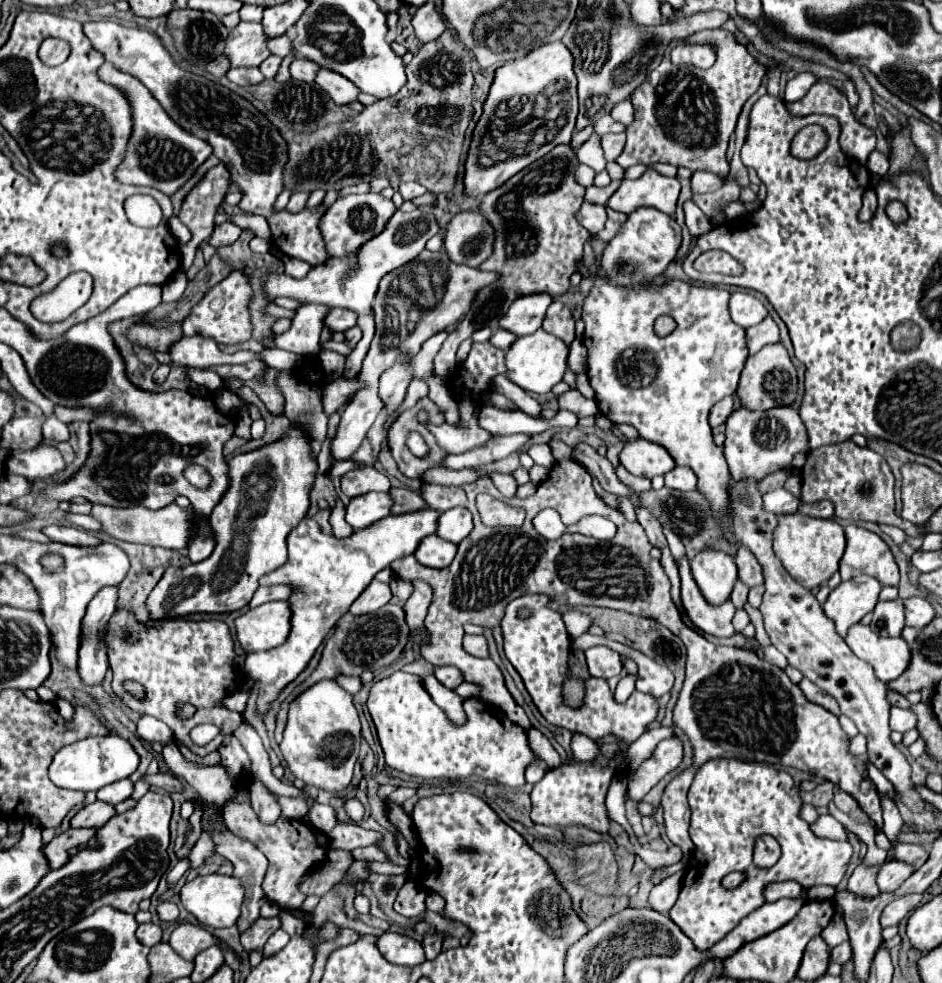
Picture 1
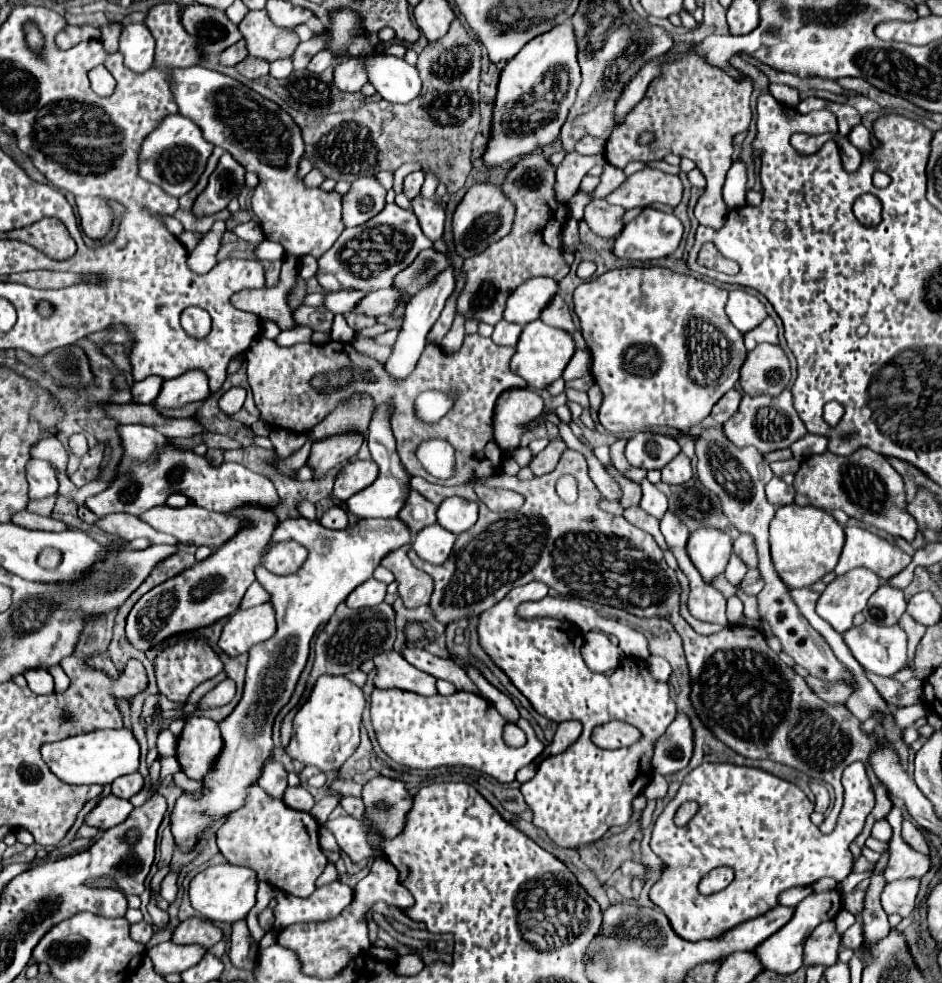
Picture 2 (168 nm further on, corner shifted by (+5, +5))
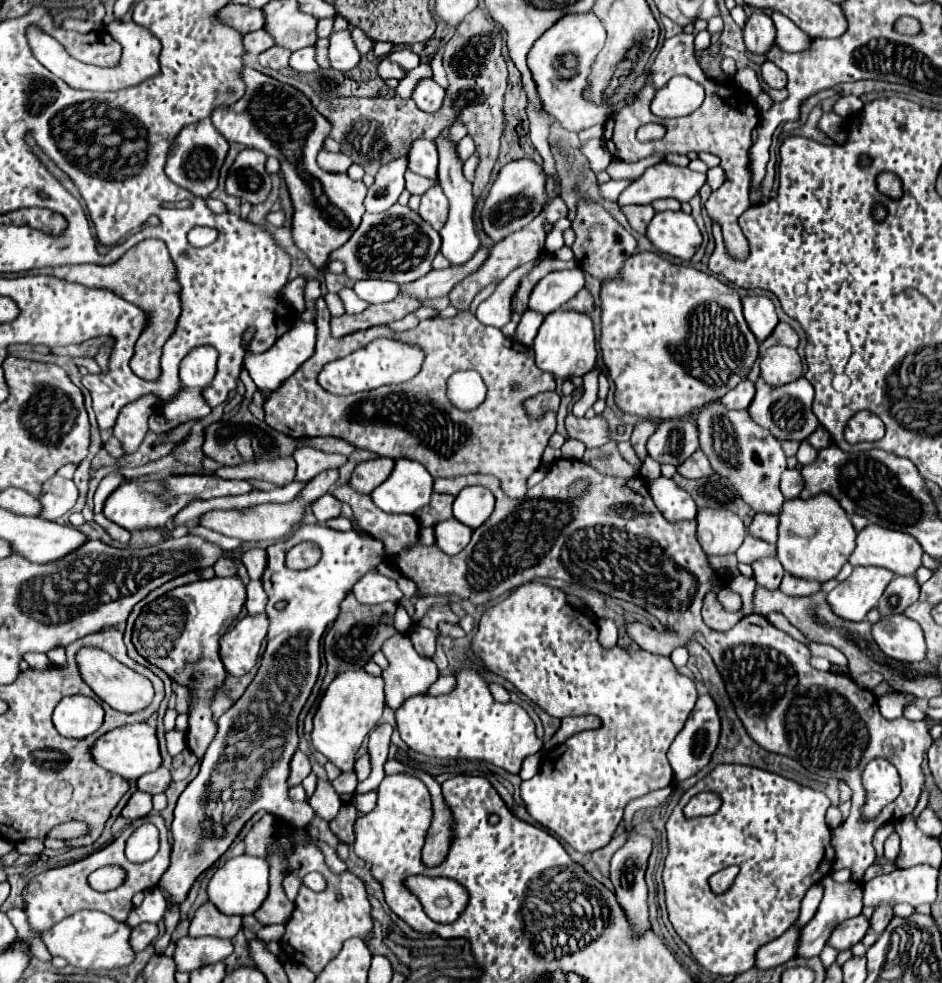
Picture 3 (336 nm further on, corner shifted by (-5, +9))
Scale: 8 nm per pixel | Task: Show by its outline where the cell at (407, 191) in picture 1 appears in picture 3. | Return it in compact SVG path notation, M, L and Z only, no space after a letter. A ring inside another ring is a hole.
M414 139L408 153L408 169L422 177L436 179L436 167L438 167L438 151L434 141Z

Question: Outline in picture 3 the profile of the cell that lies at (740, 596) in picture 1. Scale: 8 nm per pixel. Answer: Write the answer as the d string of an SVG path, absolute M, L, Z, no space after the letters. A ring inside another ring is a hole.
M746 535L744 543L736 551L736 557L742 563L752 563L752 561L756 561L760 557L768 557L768 555L776 555L776 545L764 543L762 539L756 539L754 535Z

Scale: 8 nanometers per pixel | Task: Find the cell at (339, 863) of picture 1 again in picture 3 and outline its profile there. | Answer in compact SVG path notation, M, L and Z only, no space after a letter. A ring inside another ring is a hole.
M348 803L348 805L342 805L338 817L334 821L330 821L330 829L342 839L346 841L348 845L354 843L354 821L358 819L358 809Z

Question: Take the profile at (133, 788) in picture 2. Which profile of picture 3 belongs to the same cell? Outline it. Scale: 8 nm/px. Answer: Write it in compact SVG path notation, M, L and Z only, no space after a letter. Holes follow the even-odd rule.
M158 767L156 771L146 773L138 779L138 789L146 791L150 795L156 795L156 793L164 793L168 789L170 781L172 781L170 771L166 767Z

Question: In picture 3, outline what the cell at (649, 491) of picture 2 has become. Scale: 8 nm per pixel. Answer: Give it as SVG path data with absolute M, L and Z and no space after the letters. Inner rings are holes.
M646 457L640 469L640 475L646 475L646 479L656 479L660 477L660 465L656 461L652 461L652 457Z

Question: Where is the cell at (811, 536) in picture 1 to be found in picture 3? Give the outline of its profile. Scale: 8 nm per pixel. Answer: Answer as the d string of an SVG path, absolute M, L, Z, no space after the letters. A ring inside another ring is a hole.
M820 493L810 499L798 497L784 501L780 513L776 557L788 573L800 579L812 579L824 583L840 573L842 565L848 561L854 549L854 539L856 539L856 529L850 523L846 511L840 507L840 503L832 499L832 495Z

